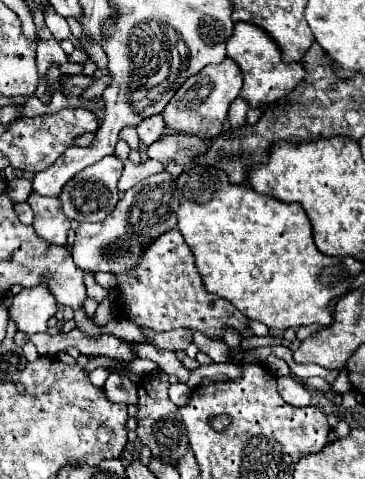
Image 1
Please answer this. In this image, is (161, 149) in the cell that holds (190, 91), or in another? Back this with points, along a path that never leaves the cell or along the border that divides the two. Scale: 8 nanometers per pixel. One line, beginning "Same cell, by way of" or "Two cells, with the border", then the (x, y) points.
Two cells, with the border (168, 131), (195, 135), (200, 139), (208, 138), (213, 140)

